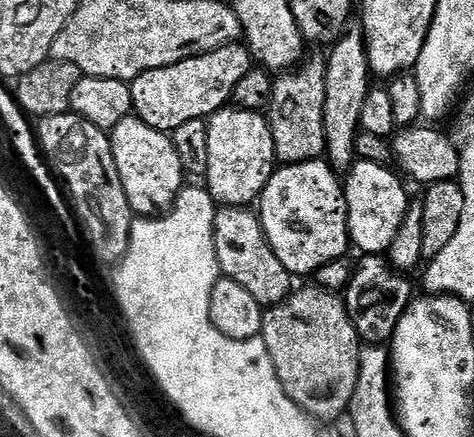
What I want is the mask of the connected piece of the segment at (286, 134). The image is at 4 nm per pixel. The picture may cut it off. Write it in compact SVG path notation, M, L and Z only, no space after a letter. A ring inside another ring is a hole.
M323 59L312 60L309 64L308 62L309 60L299 70L281 75L284 77L279 78L278 88L286 88L283 90L284 96L279 96L276 91L273 91L270 96L271 102L278 102L280 118L270 116L270 123L276 142L276 155L284 164L301 164L307 160L319 160L329 151L324 109L327 96L326 64Z

